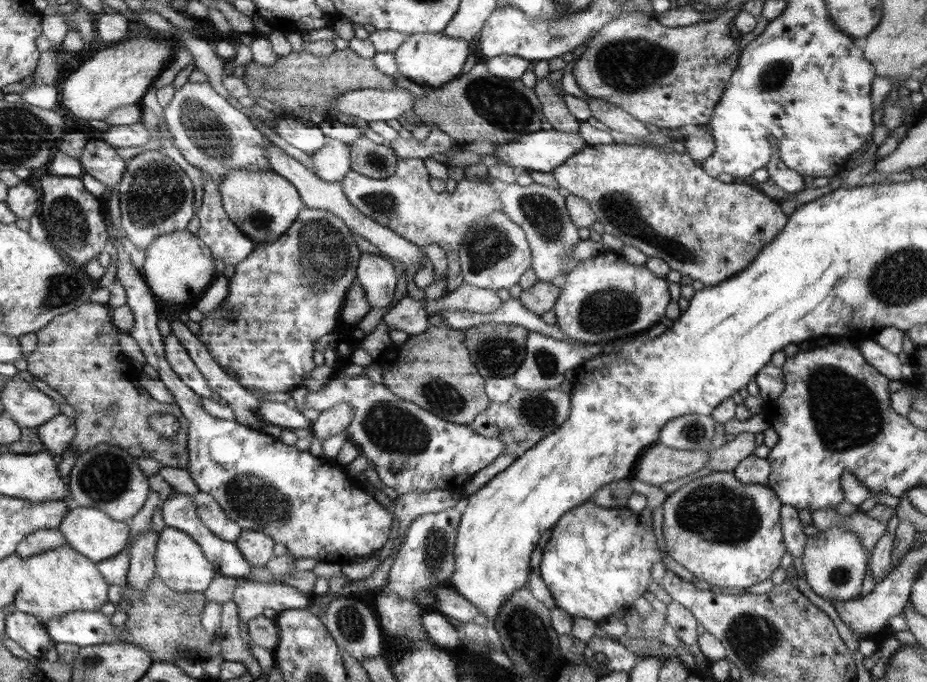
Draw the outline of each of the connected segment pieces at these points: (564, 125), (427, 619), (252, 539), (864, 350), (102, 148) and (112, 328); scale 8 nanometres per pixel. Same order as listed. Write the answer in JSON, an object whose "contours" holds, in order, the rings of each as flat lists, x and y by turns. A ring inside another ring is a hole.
{"contours":[[[549,75,537,80,534,88,543,104,544,118,552,123,553,128,565,133,579,133,581,121,570,112,563,95,555,89]],[[428,609,421,619,422,628,427,635,443,649,458,650,460,644,457,628,450,618,436,610]],[[245,529,235,544,248,564,254,567,265,567,275,556,274,545,276,542,272,537,259,531]],[[864,338,858,341,860,352,864,355,868,364,874,366,880,374,890,380,903,380,902,371,900,371,901,362,898,359,898,355,886,350,875,339]],[[100,139,88,140,79,161,86,173,114,188,127,172,127,161,118,155,114,146]],[[92,301,74,308,63,315,55,316,46,327,36,331,36,348,27,356,27,371,46,383,48,387,56,390,66,399,76,412,78,417,74,419,76,435,70,442,70,447,64,450,62,455,52,456,59,464,63,460,66,451,72,450,78,456,88,452,89,448,96,447,98,444,118,445,120,448,127,449,136,459,151,458,163,466,171,468,188,467,188,420,183,416,180,408,175,404,160,404,156,402,140,384,137,376,130,378,128,371,131,369,124,364,120,356,120,346,118,346,118,327,114,320,110,320,110,310,102,304],[156,414,168,414,179,420,180,429,176,431,176,437,172,439,160,439,160,433,152,429,151,418]]]}

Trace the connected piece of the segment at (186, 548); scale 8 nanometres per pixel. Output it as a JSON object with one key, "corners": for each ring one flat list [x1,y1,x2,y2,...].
{"corners":[[165,527,159,534,155,551,157,575,176,592,204,592,218,570,203,552,201,546,188,533,180,529]]}

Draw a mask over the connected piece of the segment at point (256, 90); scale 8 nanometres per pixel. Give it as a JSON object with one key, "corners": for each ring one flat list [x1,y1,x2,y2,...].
{"corners":[[349,48,334,50,330,57,319,58,312,54,292,52,286,57,278,56,272,66,264,66,250,62,244,66,245,74,242,80,249,87,250,97,263,97,279,104,286,111,292,110,299,116,301,110,317,112,324,117,324,121,336,119,337,112,330,104,343,92,349,90,378,89,392,90,393,77,380,72,370,58,362,58]]}

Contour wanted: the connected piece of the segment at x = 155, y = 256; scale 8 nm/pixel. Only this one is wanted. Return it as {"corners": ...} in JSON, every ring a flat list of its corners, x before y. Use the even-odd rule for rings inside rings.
{"corners":[[169,232,159,236,145,251,146,261,141,269,144,280,159,301,169,304,196,302,214,279,214,258,207,244,190,232]]}

